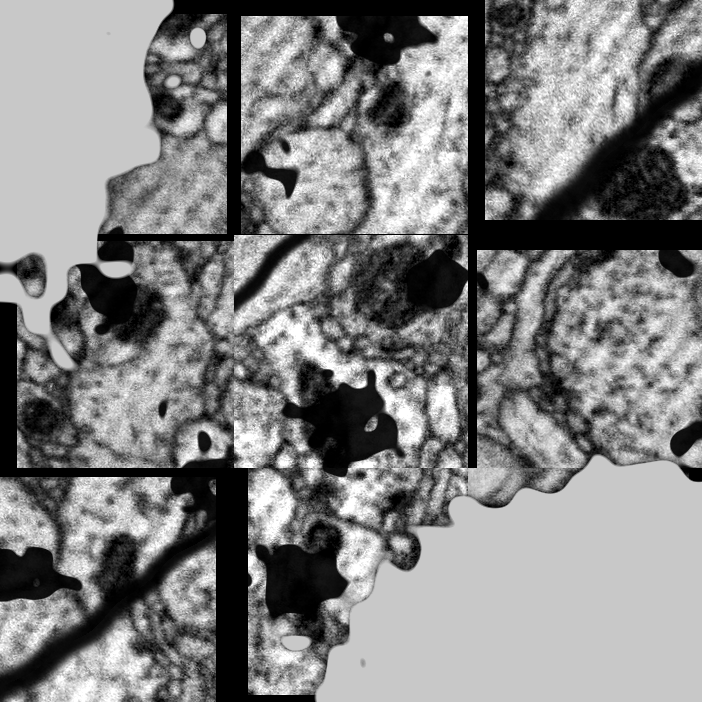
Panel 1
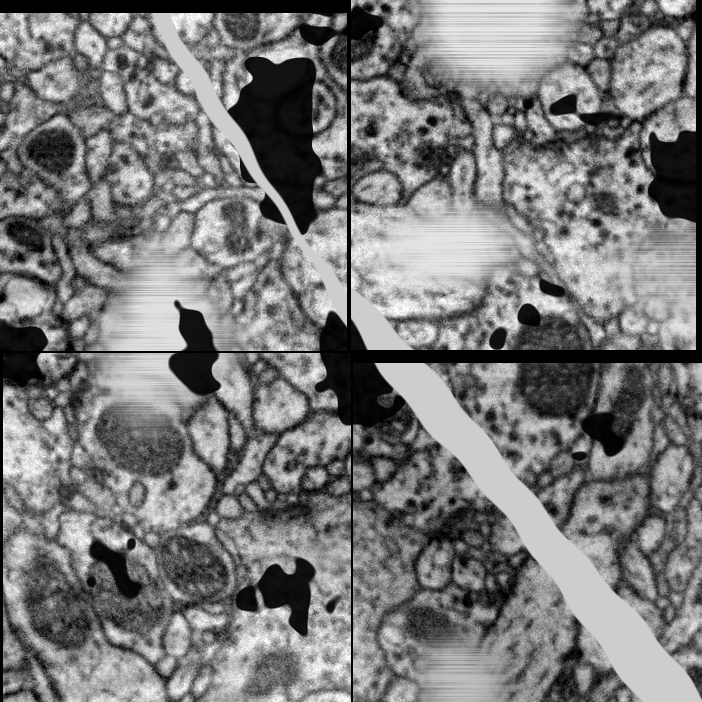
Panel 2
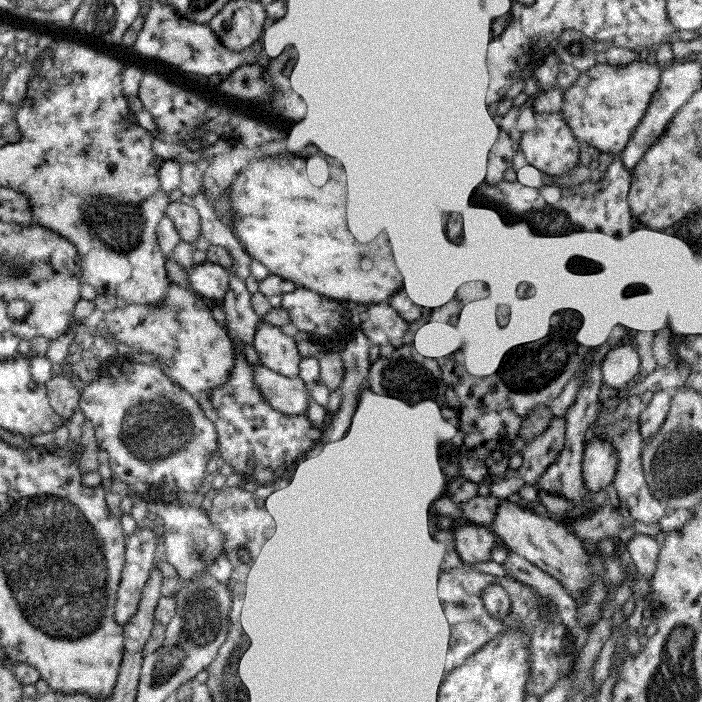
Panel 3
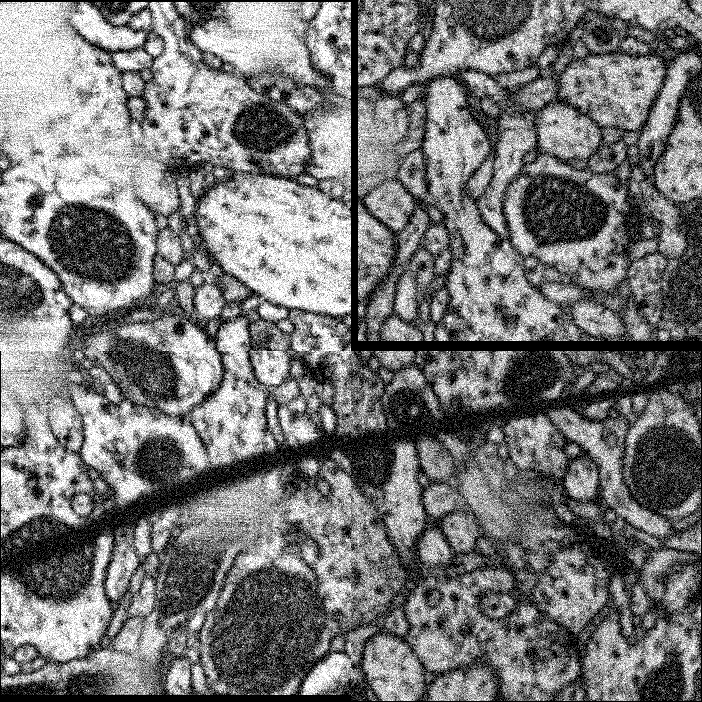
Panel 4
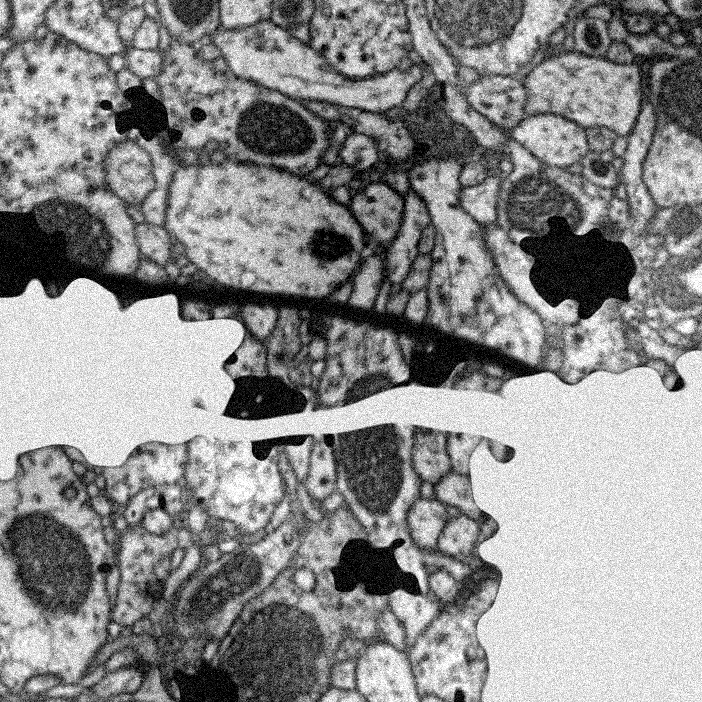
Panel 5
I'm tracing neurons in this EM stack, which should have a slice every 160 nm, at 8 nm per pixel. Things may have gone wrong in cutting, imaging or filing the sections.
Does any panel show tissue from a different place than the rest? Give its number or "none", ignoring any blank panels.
1

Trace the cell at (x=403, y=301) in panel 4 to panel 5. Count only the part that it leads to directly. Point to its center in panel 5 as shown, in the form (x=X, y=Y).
(x=402, y=252)

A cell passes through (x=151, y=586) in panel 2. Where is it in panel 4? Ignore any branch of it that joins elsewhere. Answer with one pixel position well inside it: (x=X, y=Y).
(x=124, y=561)

